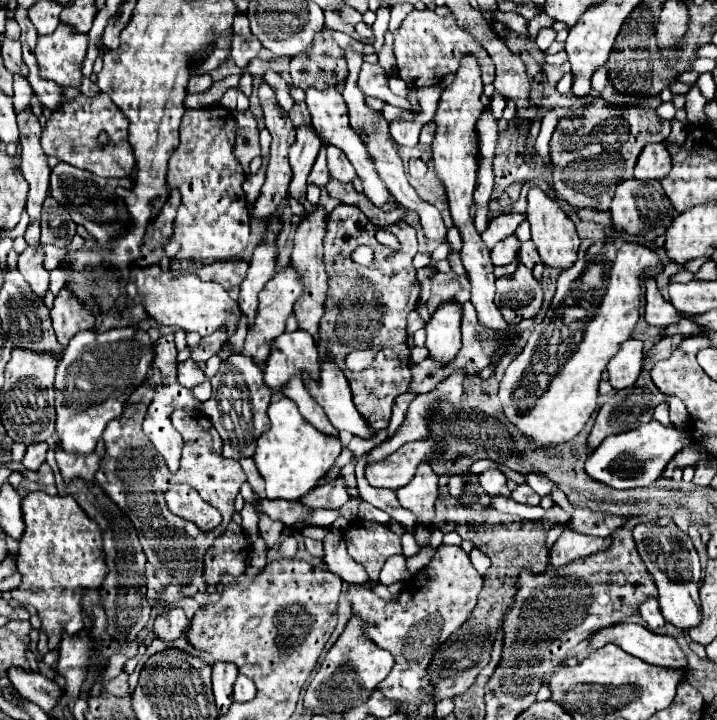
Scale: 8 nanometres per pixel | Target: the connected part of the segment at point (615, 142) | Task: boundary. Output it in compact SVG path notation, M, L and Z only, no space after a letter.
M589 104L581 118L559 120L549 154L553 162L553 188L575 208L607 210L615 186L633 178L635 162L649 142L665 142L671 134L671 124L657 116L655 108L623 106L623 104Z

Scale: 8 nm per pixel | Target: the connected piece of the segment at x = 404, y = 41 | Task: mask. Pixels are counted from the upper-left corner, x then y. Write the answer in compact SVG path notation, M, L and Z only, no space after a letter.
M413 10L401 26L393 32L393 52L397 58L397 74L401 80L409 76L405 82L409 88L425 88L425 86L435 86L443 80L445 74L455 72L459 68L459 60L467 56L467 52L475 52L475 58L479 60L481 66L481 76L485 84L491 84L495 78L495 66L489 58L489 54L481 48L481 44L463 32L457 24L455 18L451 16L437 16L433 10Z

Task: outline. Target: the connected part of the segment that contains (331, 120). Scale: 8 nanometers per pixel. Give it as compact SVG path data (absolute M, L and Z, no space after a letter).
M309 88L305 102L307 102L309 114L311 114L311 120L313 120L313 128L315 128L315 132L319 134L321 142L323 142L323 144L337 146L339 150L343 150L345 156L351 160L353 168L357 170L359 178L363 180L363 192L365 192L365 196L367 196L373 204L377 204L381 210L385 210L385 212L391 210L391 208L395 206L395 198L389 194L389 190L387 190L387 186L383 184L383 180L379 180L379 176L377 176L377 172L375 172L375 166L371 164L371 158L367 156L367 150L365 150L365 146L363 146L363 142L361 142L359 136L351 130L343 96L341 96L335 88L329 88L329 90L315 90L315 88Z

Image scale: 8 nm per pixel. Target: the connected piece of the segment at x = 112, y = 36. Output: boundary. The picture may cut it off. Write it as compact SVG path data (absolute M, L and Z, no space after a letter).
M117 14L117 16L115 16L115 24L105 28L105 32L103 32L103 44L105 44L105 48L109 48L109 50L119 48L119 34L121 34L123 26L127 24L127 20L129 20L129 16L121 18L121 16Z

